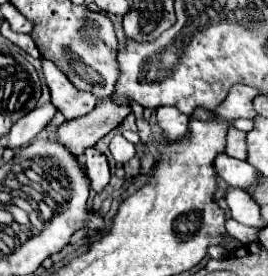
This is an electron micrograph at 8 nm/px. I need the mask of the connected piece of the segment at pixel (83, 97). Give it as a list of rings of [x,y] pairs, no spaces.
[[[43,61],[45,81],[51,89],[51,101],[65,115],[65,119],[77,119],[95,109],[97,97],[91,93],[81,93],[51,61]]]

